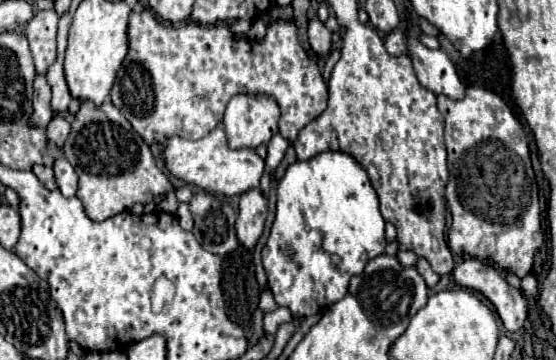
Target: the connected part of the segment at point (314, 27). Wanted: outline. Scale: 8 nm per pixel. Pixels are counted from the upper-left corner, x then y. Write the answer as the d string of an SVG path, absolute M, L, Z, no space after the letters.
M317 16L313 20L309 20L307 34L309 34L311 48L317 54L327 54L331 50L331 32L325 28L325 24Z

